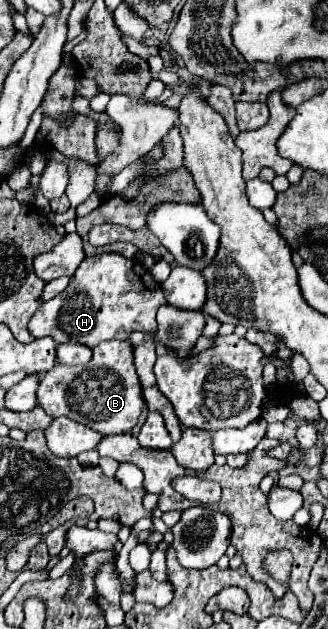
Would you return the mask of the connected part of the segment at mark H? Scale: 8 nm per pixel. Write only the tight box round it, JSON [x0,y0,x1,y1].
[30,253,166,349]

